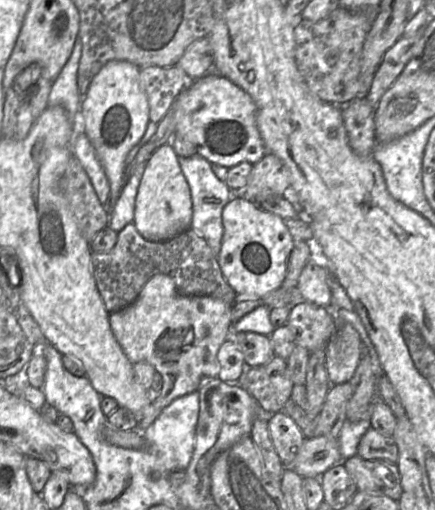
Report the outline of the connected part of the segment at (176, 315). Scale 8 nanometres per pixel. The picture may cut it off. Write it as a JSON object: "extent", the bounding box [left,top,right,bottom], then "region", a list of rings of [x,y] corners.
{"extent":[109,274,234,432],"region":[[[157,274],[145,284],[134,303],[109,314],[111,330],[129,361],[133,365],[148,362],[163,378],[162,391],[142,410],[141,420],[132,430],[144,432],[173,400],[198,390],[205,379],[218,377],[218,351],[227,339],[232,338],[234,332],[231,310],[232,306],[218,298],[183,295],[178,292],[173,278]]]}

